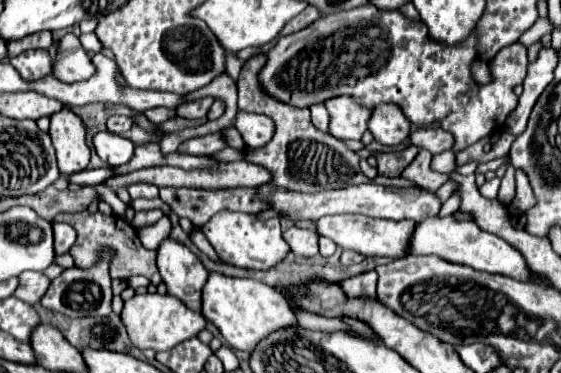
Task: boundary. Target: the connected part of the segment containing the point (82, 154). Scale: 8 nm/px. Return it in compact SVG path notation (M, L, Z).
M62 108L50 116L50 138L56 148L58 168L64 176L86 170L90 162L90 148L86 142L86 128L72 110Z

